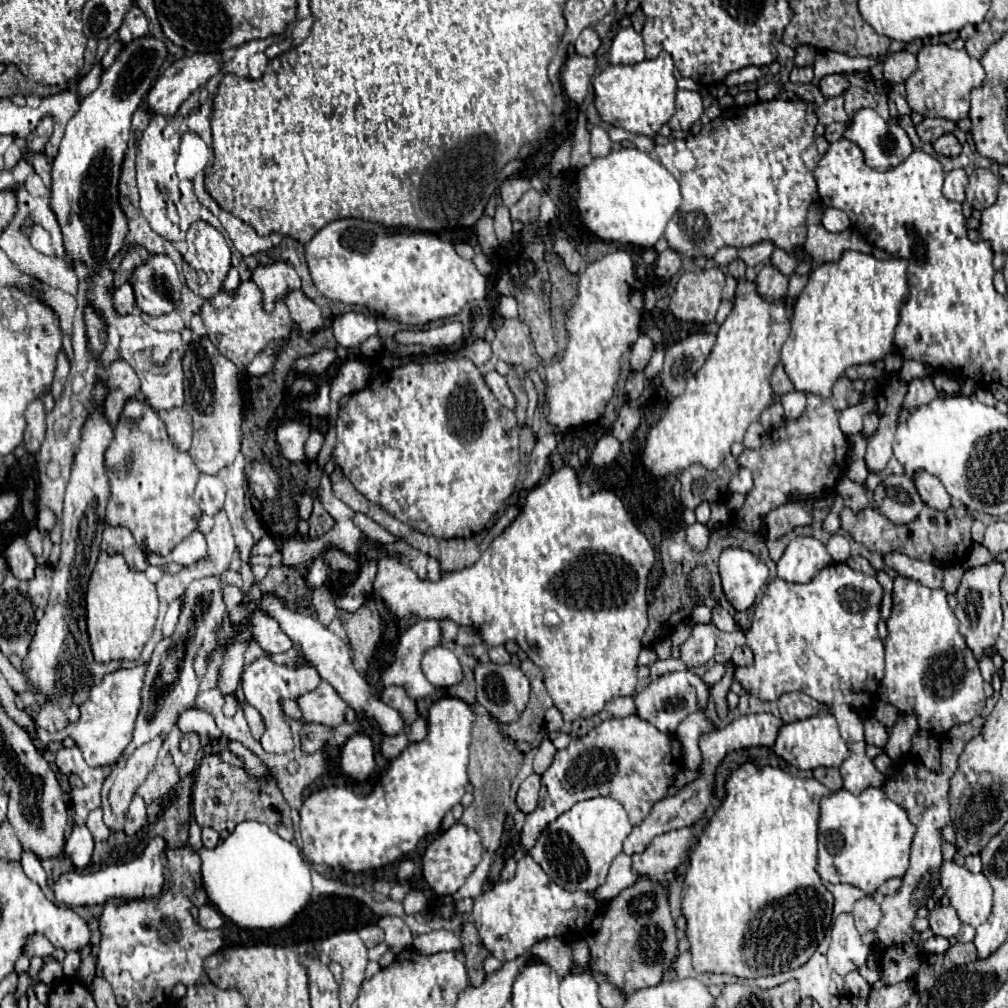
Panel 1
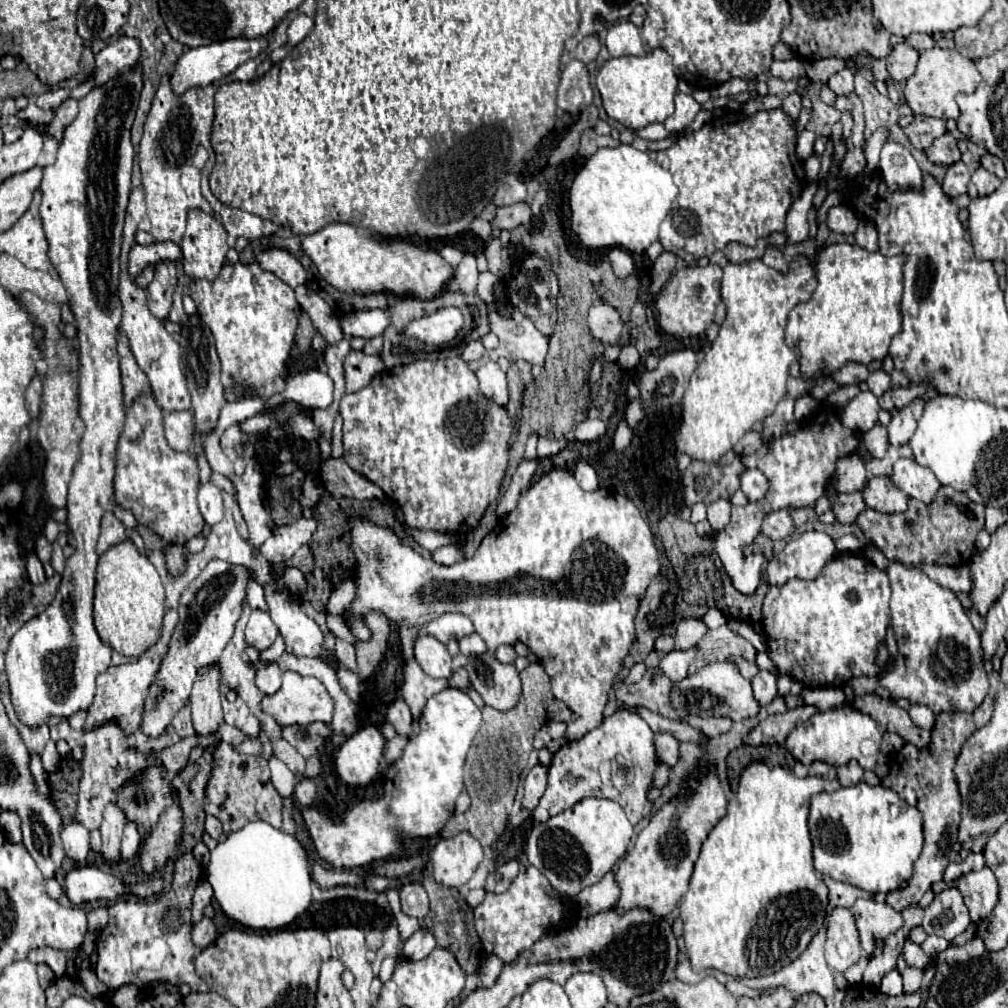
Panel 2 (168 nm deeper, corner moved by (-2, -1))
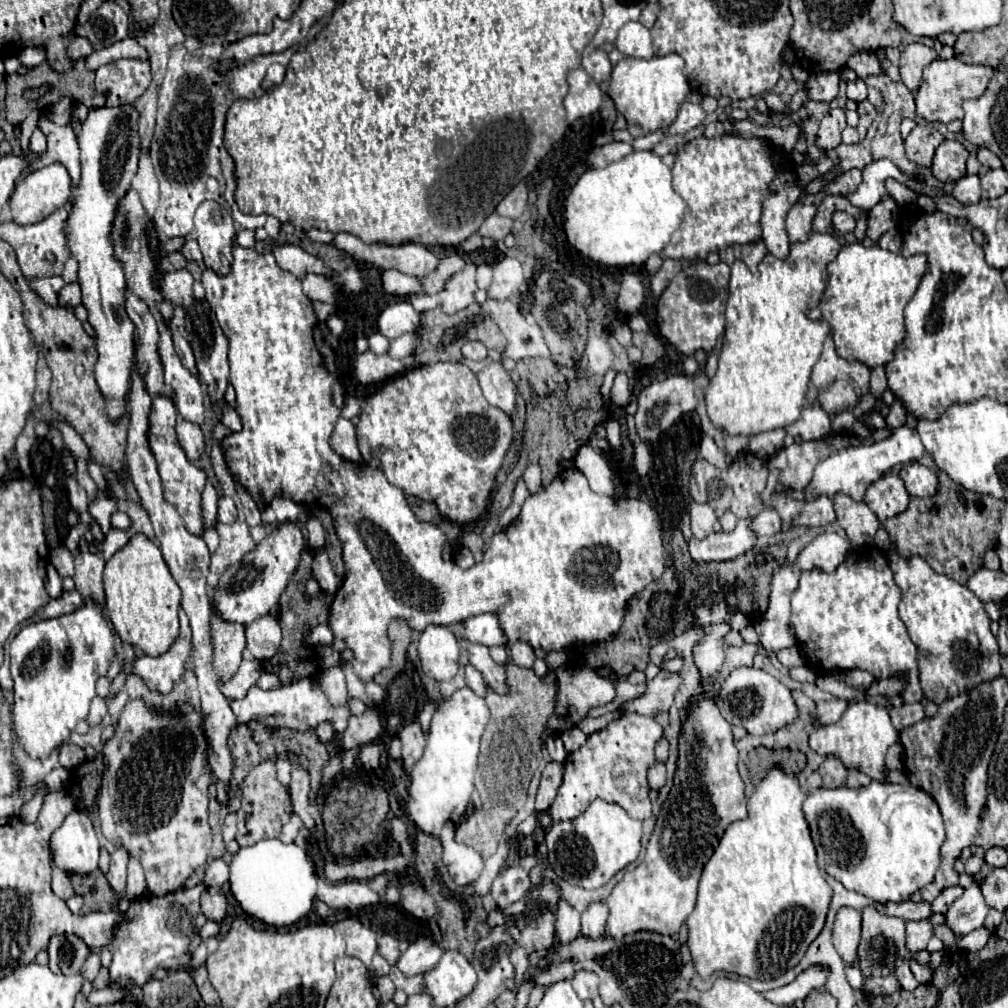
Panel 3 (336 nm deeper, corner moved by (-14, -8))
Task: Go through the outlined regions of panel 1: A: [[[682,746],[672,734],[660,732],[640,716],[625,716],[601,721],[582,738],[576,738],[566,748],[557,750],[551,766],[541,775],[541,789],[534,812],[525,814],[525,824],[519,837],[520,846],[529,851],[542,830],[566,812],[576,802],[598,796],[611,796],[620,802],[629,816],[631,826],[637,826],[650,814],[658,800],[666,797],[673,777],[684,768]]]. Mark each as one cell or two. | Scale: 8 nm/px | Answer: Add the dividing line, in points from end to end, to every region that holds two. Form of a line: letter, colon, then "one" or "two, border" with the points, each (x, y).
A: one

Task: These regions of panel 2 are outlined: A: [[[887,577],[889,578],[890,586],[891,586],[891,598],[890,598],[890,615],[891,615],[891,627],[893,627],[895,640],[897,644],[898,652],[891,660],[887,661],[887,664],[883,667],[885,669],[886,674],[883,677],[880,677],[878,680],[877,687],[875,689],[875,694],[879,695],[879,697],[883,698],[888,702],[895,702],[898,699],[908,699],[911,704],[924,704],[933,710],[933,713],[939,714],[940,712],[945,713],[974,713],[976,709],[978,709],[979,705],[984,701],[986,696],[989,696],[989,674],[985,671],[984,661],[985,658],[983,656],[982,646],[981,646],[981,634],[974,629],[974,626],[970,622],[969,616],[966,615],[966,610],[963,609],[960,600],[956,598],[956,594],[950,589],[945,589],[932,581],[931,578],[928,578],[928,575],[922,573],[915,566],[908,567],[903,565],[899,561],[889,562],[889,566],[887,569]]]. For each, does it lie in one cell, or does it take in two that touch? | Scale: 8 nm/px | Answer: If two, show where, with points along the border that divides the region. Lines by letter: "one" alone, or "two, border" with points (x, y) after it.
A: one

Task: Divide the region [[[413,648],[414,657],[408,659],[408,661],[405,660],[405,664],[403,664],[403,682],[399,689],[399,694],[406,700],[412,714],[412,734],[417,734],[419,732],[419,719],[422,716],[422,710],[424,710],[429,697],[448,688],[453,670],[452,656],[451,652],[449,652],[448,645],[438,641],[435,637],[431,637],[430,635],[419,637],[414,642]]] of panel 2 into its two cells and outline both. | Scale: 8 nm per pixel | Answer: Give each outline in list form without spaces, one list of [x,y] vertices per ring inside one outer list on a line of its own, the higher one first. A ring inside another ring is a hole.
[[[425,635],[417,638],[413,648],[414,658],[423,673],[430,677],[450,680],[453,675],[452,656],[447,644]]]
[[[414,657],[403,664],[403,682],[399,694],[406,700],[413,718],[412,734],[419,732],[419,719],[429,697],[448,688],[449,680],[430,677],[422,672],[422,668]]]

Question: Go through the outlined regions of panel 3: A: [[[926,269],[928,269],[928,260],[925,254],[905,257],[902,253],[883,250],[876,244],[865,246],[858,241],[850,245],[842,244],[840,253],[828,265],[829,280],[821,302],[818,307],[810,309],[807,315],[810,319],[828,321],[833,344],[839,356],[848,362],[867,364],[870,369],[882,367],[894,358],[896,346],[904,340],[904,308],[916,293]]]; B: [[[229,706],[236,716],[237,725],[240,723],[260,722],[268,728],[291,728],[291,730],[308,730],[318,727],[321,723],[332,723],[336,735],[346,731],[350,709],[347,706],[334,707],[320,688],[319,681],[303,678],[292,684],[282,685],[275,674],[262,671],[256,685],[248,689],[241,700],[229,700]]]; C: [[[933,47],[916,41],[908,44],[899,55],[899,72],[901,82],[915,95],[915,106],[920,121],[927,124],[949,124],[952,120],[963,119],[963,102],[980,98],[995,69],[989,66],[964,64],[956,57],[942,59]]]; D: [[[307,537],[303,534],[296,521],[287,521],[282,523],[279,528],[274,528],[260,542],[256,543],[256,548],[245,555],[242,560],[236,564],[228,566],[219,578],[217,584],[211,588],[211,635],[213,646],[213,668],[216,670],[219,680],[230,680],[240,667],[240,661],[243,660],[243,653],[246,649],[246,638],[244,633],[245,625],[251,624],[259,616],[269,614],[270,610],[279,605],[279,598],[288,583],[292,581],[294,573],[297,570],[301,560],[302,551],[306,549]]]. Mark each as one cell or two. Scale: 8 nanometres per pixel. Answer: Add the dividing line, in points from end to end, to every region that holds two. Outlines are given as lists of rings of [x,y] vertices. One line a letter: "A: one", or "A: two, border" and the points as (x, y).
A: one
B: two, border (256, 685), (263, 689), (282, 685)
C: two, border (939, 57), (936, 57), (922, 70), (921, 80), (914, 94)
D: two, border (212, 601), (216, 611), (222, 617), (244, 625)

